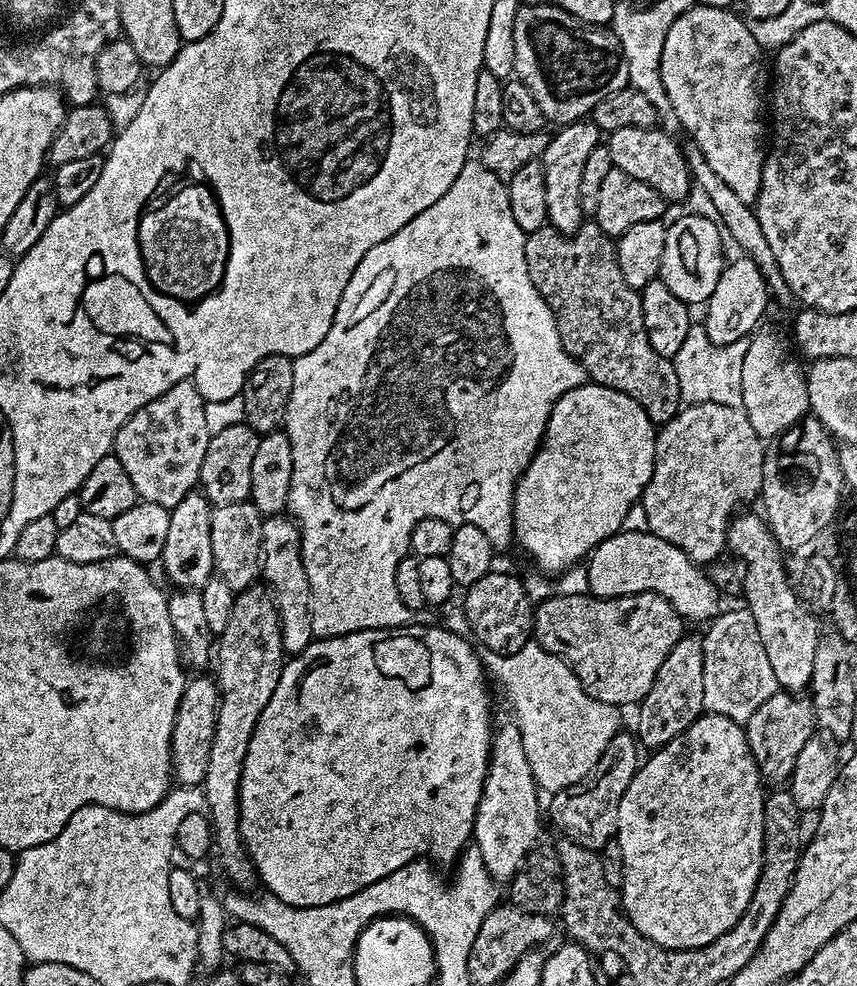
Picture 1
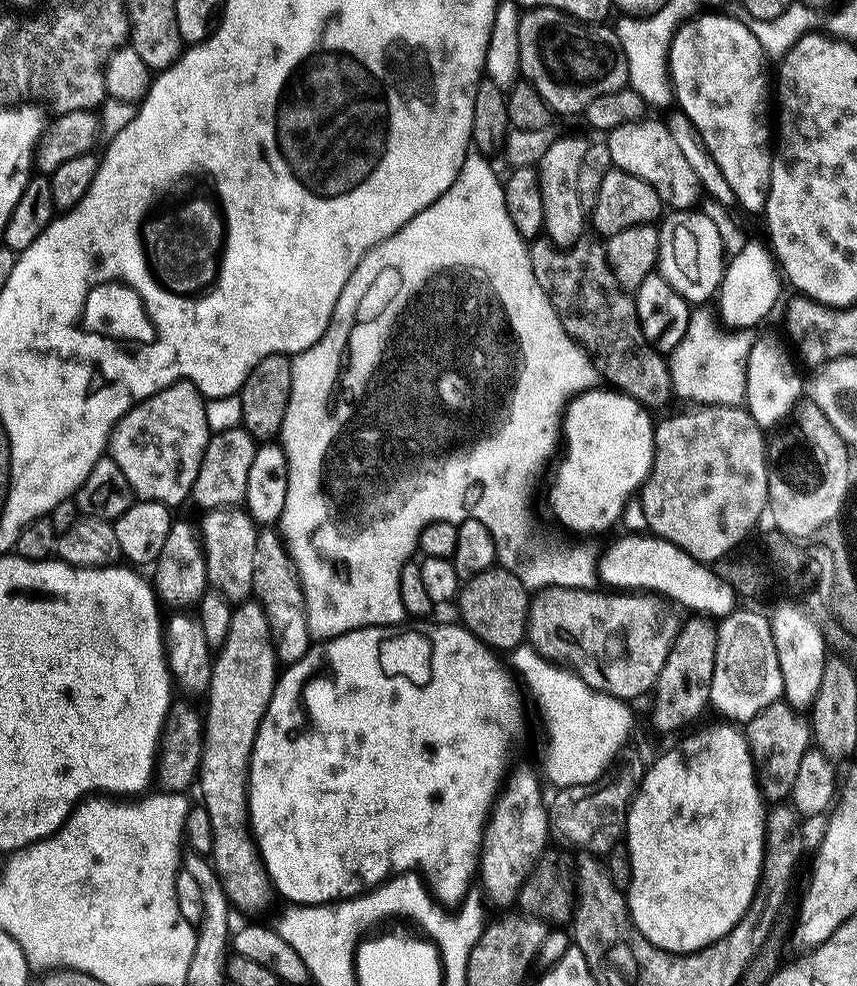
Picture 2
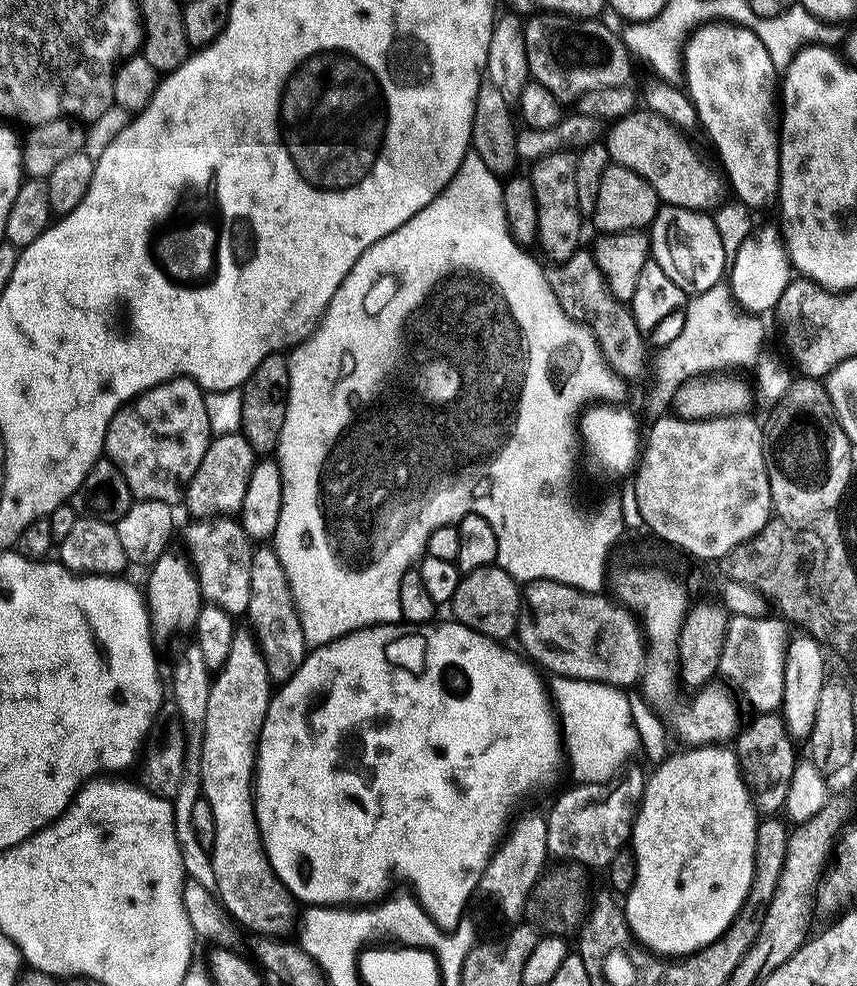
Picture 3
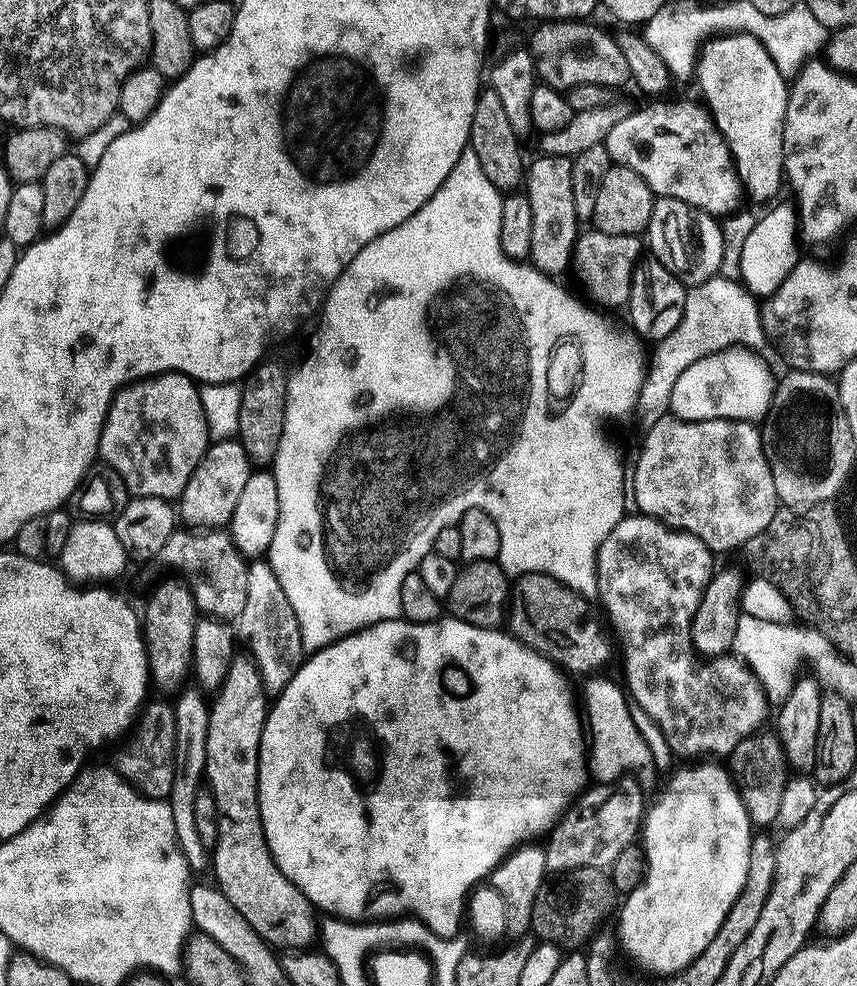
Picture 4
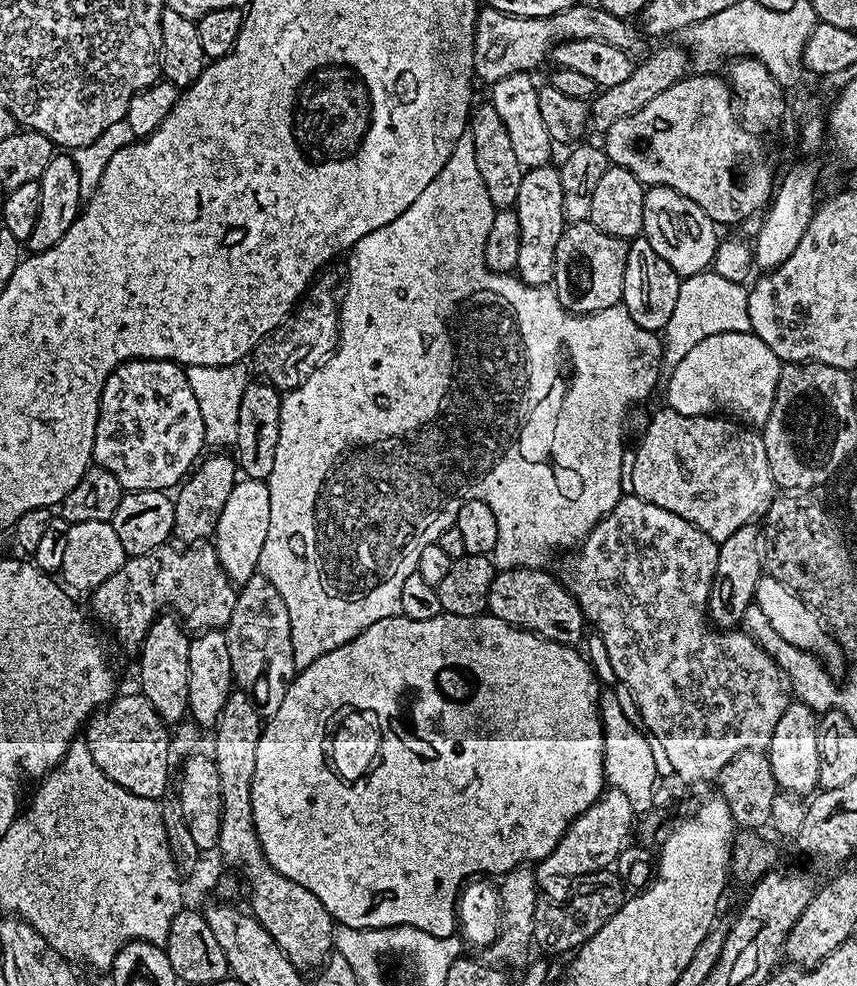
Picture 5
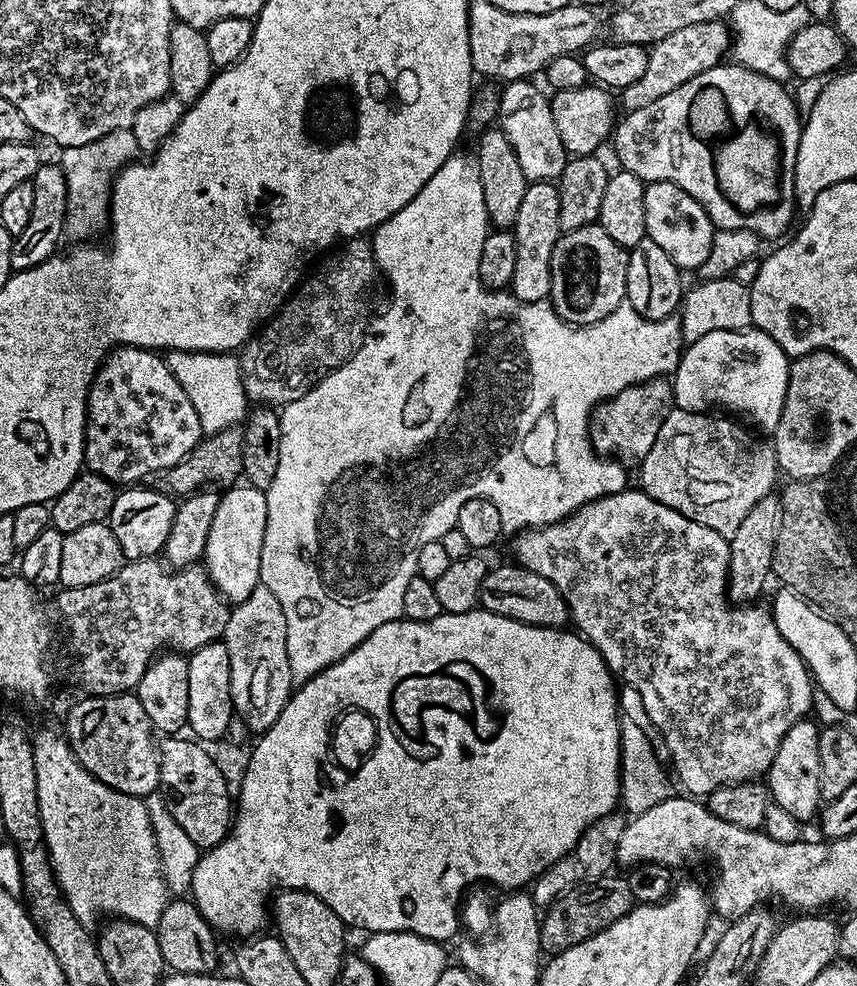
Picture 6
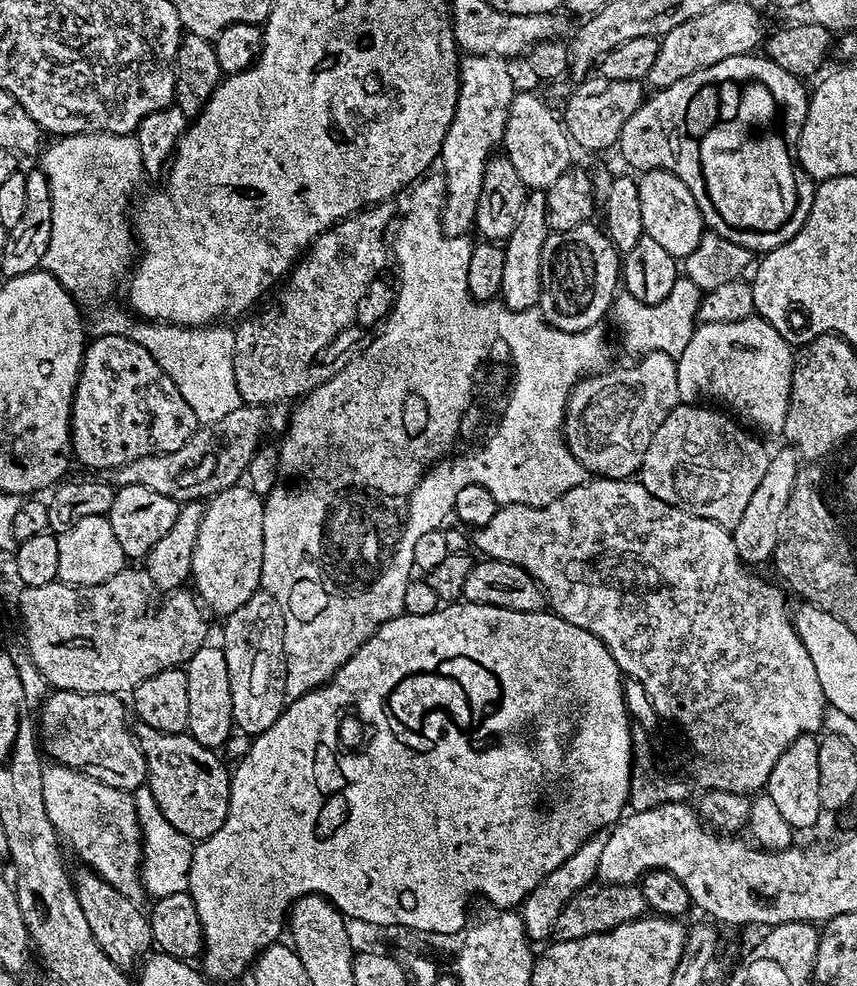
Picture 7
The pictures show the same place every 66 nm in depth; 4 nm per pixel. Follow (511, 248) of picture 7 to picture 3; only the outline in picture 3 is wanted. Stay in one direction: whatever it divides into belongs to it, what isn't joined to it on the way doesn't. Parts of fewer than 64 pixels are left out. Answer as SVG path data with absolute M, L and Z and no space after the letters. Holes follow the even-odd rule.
M561 150L546 154L531 165L530 179L534 186L534 198L538 206L538 234L536 244L544 251L545 261L553 260L553 265L566 263L581 247L580 244L580 207L574 178L576 157L571 151Z

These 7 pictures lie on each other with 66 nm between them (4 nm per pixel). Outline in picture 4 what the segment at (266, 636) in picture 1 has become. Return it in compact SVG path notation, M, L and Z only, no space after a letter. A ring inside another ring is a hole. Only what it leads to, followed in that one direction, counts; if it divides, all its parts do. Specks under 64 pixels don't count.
M242 656L233 659L224 684L215 693L208 709L208 733L206 734L206 766L204 767L204 780L207 791L212 793L216 803L216 821L218 822L218 838L215 848L210 852L210 872L216 875L215 887L219 888L226 898L234 905L234 910L254 926L254 930L273 949L288 948L284 950L304 950L309 947L312 939L318 936L318 920L316 924L317 909L286 878L282 870L274 862L268 849L266 834L262 830L260 817L260 803L258 802L258 758L260 757L260 735L268 717L270 707L269 697L264 690L264 683L251 659Z

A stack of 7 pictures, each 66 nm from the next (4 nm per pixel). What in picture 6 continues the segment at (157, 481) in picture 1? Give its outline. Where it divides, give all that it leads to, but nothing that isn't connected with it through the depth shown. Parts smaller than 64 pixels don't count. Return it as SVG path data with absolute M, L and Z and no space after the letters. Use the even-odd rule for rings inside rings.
M114 348L96 371L88 395L88 425L84 435L84 468L120 486L144 482L147 476L163 474L172 468L202 439L198 413L178 386L178 378L168 369L163 355L146 348Z

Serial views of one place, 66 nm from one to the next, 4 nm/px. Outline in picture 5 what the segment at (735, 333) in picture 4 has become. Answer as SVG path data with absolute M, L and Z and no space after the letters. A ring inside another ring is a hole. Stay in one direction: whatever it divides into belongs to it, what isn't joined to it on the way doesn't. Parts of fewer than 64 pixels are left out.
M705 270L696 275L683 277L679 286L674 314L662 334L664 349L663 363L674 367L699 342L714 334L740 333L751 331L749 318L749 298L747 289L738 283L722 278L713 270Z

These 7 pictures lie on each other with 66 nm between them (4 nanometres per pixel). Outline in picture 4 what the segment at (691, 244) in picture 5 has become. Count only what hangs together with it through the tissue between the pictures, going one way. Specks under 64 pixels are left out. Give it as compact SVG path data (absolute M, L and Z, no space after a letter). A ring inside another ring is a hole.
M661 196L654 202L654 214L650 214L646 244L647 247L648 244L652 247L651 255L660 260L662 266L666 266L666 270L670 270L685 286L704 283L719 273L723 234L717 217L678 198Z

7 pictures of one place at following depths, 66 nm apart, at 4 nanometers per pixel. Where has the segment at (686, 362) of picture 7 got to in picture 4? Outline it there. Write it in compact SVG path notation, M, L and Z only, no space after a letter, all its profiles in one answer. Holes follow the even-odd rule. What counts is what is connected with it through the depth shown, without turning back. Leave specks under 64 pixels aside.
M735 346L712 352L682 371L674 382L671 415L680 420L763 421L772 405L774 376L759 351Z

